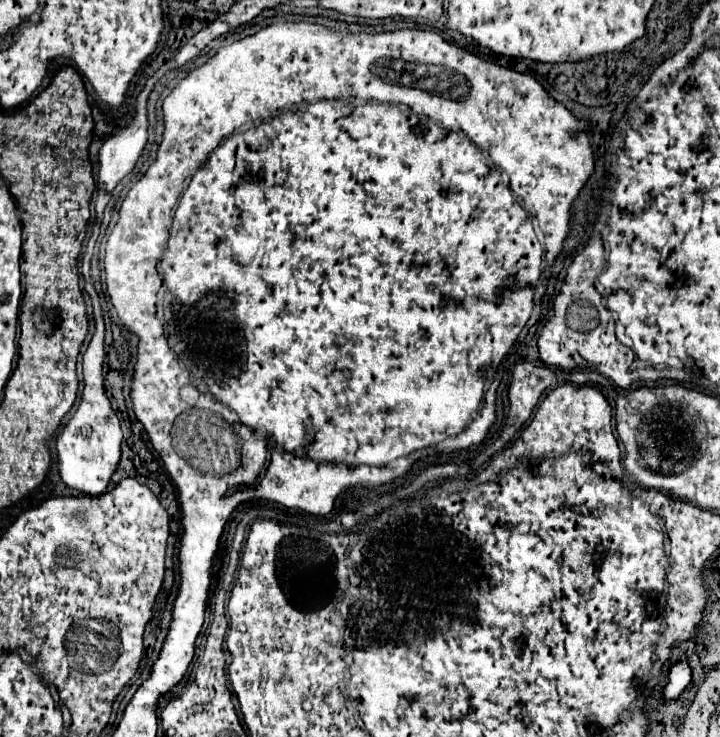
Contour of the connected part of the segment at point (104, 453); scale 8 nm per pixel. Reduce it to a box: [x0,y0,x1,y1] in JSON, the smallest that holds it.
[56,233,122,495]

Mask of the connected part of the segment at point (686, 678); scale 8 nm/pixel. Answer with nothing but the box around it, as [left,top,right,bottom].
[662,659,692,701]

